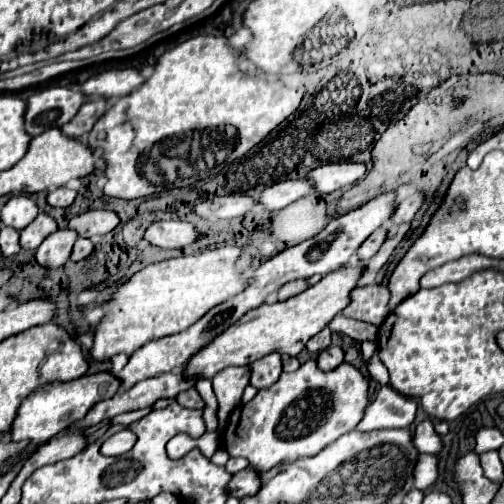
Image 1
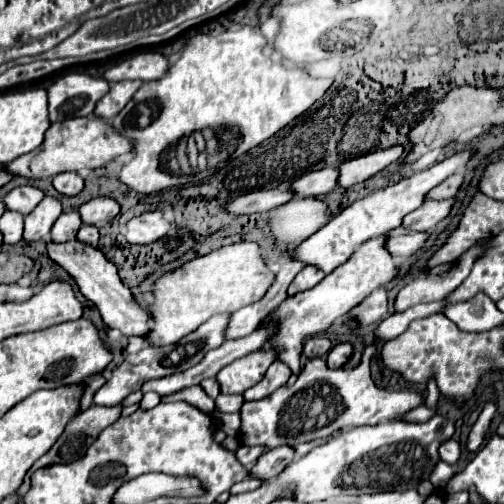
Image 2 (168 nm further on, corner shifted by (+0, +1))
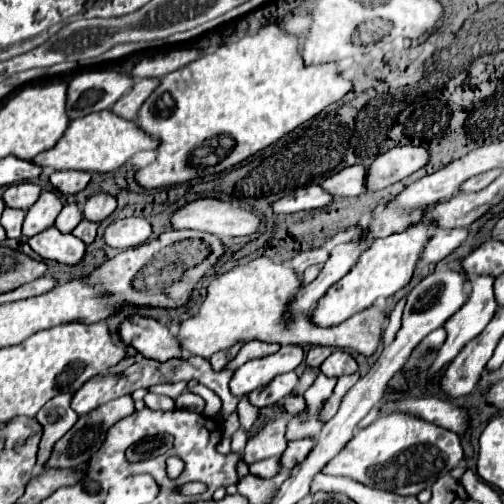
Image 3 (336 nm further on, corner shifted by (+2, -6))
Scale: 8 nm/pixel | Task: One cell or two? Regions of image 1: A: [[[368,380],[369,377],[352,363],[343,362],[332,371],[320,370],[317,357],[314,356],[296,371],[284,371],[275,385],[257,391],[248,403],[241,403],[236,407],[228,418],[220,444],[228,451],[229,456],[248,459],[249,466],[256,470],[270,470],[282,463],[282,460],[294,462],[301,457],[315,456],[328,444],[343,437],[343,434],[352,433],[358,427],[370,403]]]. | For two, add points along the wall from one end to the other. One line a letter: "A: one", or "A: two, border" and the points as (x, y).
A: one

